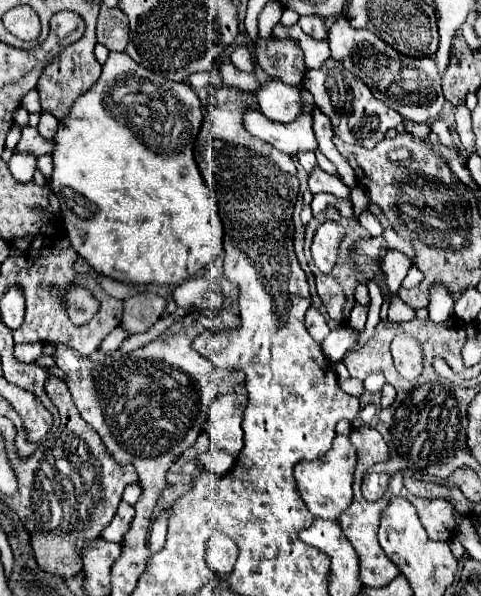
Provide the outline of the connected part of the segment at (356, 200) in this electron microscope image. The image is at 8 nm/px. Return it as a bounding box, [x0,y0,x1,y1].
[350,185,368,216]

